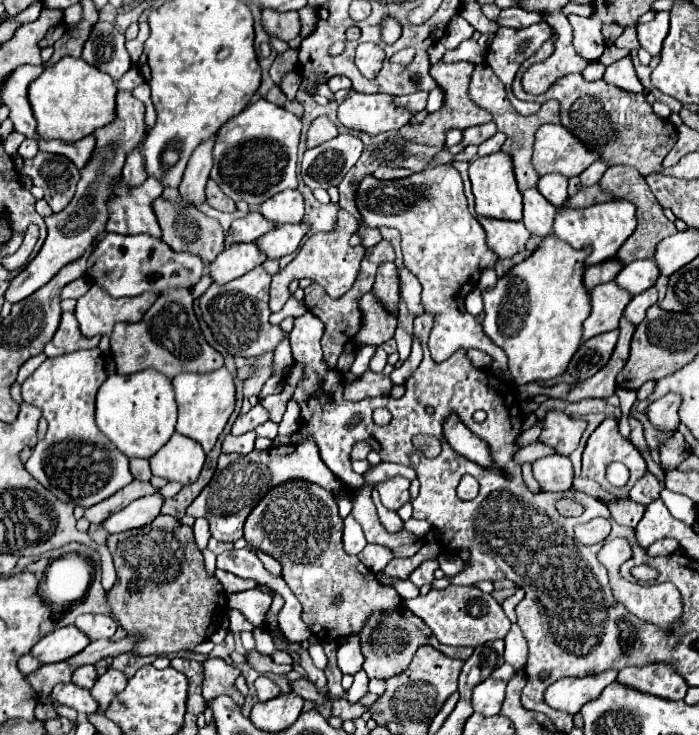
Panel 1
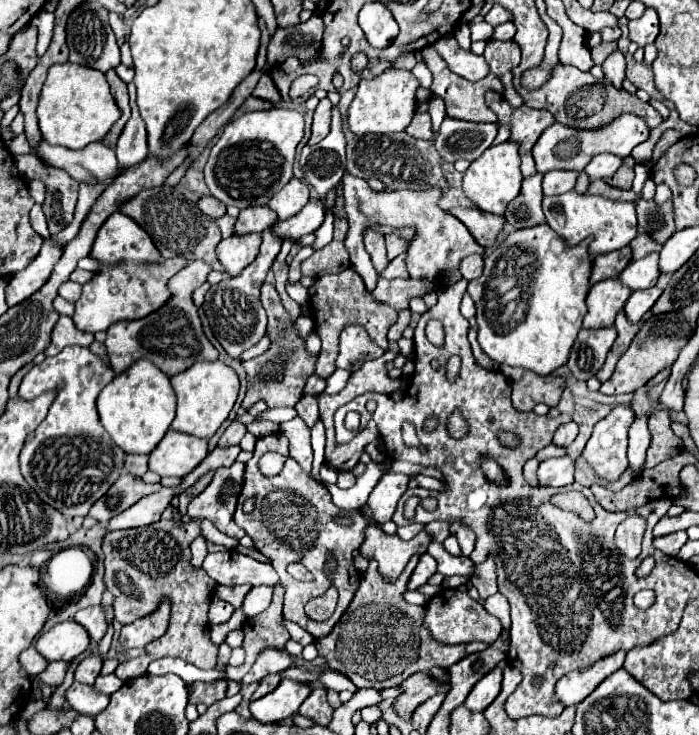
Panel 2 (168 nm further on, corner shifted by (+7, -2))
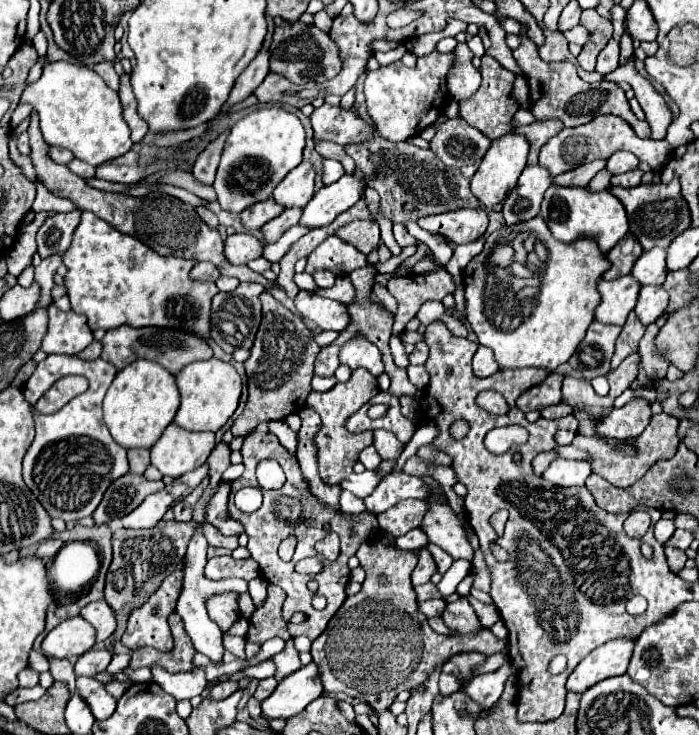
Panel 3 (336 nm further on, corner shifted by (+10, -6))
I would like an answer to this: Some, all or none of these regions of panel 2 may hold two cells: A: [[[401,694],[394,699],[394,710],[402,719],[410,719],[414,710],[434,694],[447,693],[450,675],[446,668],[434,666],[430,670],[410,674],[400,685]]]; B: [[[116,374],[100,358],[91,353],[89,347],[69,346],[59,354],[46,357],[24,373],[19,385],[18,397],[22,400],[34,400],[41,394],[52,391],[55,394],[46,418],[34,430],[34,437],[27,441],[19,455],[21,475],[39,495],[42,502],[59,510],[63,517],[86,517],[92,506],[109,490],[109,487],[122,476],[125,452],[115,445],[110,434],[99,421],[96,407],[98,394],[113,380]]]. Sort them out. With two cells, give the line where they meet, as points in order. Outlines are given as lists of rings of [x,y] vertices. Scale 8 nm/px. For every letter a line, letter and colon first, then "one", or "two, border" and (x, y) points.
A: one
B: one

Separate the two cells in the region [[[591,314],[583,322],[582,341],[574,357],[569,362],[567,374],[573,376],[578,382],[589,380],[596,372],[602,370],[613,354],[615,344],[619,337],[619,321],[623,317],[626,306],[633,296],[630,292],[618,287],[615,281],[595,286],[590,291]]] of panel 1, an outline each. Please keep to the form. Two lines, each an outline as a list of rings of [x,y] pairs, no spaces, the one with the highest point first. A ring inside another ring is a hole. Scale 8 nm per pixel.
[[[615,281],[595,286],[590,291],[590,297],[591,314],[583,322],[582,341],[619,329],[624,309],[633,298],[630,292],[618,287]]]
[[[619,329],[593,336],[591,340],[581,341],[569,362],[567,374],[576,378],[578,382],[589,380],[606,366],[618,337]]]

